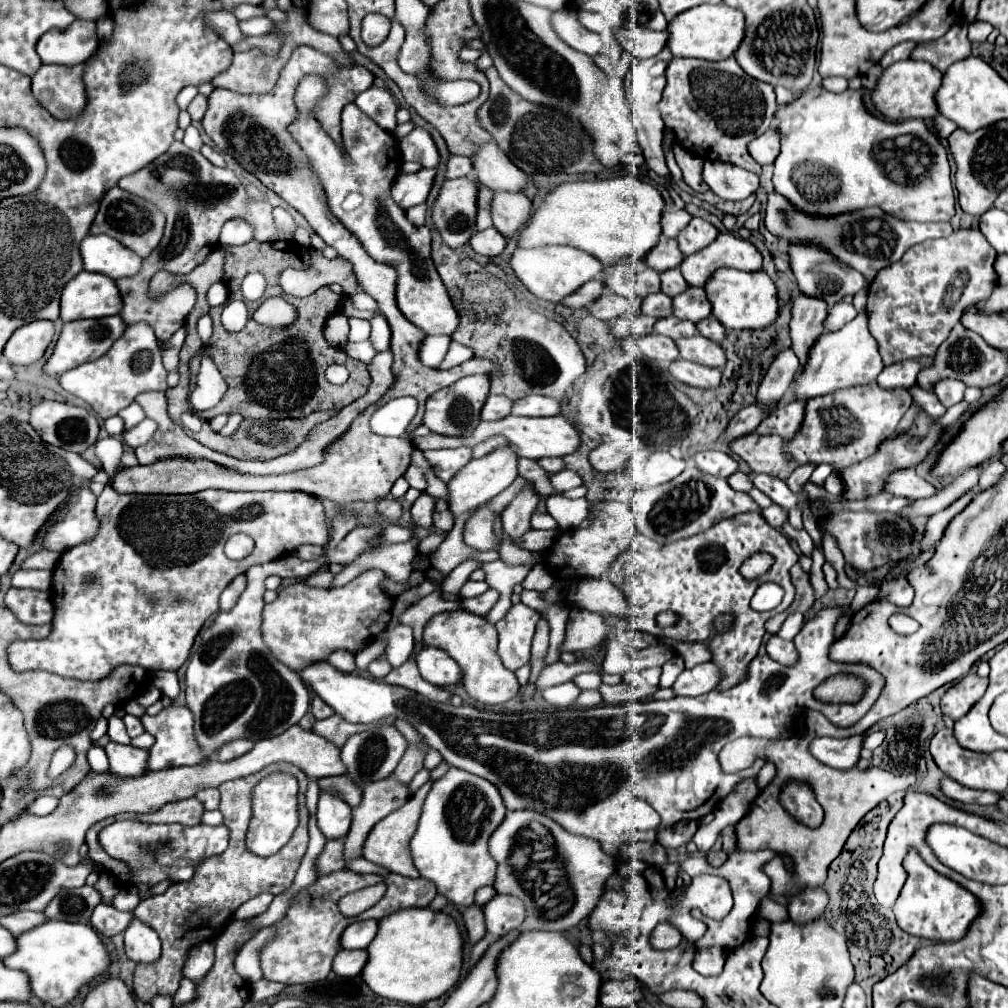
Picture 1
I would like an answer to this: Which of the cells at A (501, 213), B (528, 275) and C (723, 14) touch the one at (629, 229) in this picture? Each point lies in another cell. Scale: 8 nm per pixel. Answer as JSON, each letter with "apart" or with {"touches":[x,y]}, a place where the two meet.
{"A":{"touches":[525,224]},"B":{"touches":[571,246]},"C":"apart"}

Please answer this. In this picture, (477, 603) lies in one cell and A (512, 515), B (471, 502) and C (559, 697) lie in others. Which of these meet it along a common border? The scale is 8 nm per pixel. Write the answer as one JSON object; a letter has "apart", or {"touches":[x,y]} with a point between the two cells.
{"A":"apart","B":"apart","C":"apart"}

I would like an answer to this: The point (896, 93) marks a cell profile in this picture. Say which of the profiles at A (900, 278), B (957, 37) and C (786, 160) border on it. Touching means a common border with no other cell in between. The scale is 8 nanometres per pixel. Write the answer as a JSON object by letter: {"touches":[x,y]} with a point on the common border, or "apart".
{"A":"apart","B":{"touches":[927,62]},"C":{"touches":[901,121]}}

